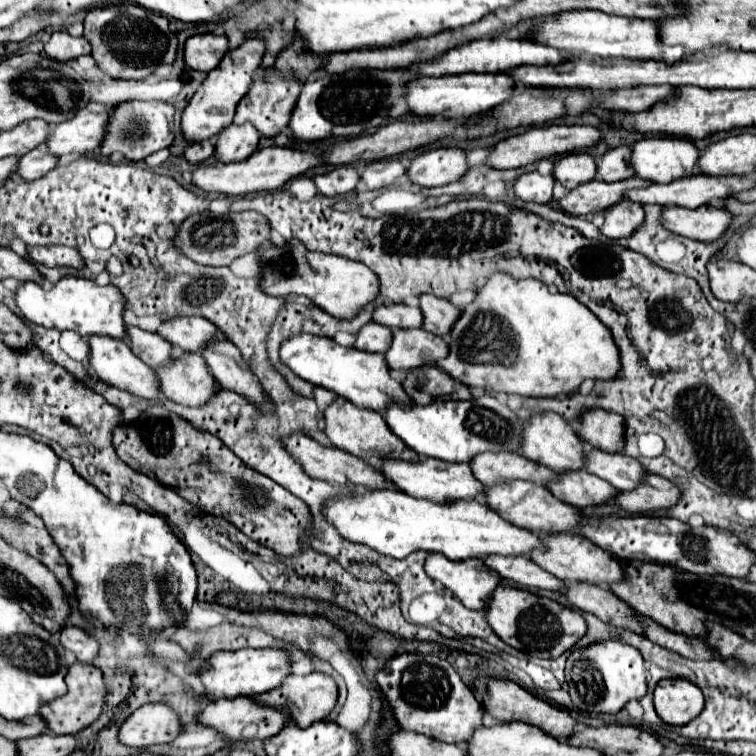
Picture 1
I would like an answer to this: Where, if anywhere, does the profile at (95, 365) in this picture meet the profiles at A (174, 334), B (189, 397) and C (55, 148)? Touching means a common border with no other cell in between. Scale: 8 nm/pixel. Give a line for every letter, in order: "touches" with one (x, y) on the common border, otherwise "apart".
A: apart
B: touches (157, 382)
C: apart

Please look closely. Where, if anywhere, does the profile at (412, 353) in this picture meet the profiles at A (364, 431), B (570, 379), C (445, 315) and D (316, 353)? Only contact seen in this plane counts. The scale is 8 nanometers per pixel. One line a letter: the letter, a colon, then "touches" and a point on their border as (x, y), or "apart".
A: apart
B: touches (446, 353)
C: touches (432, 332)
D: touches (385, 362)

